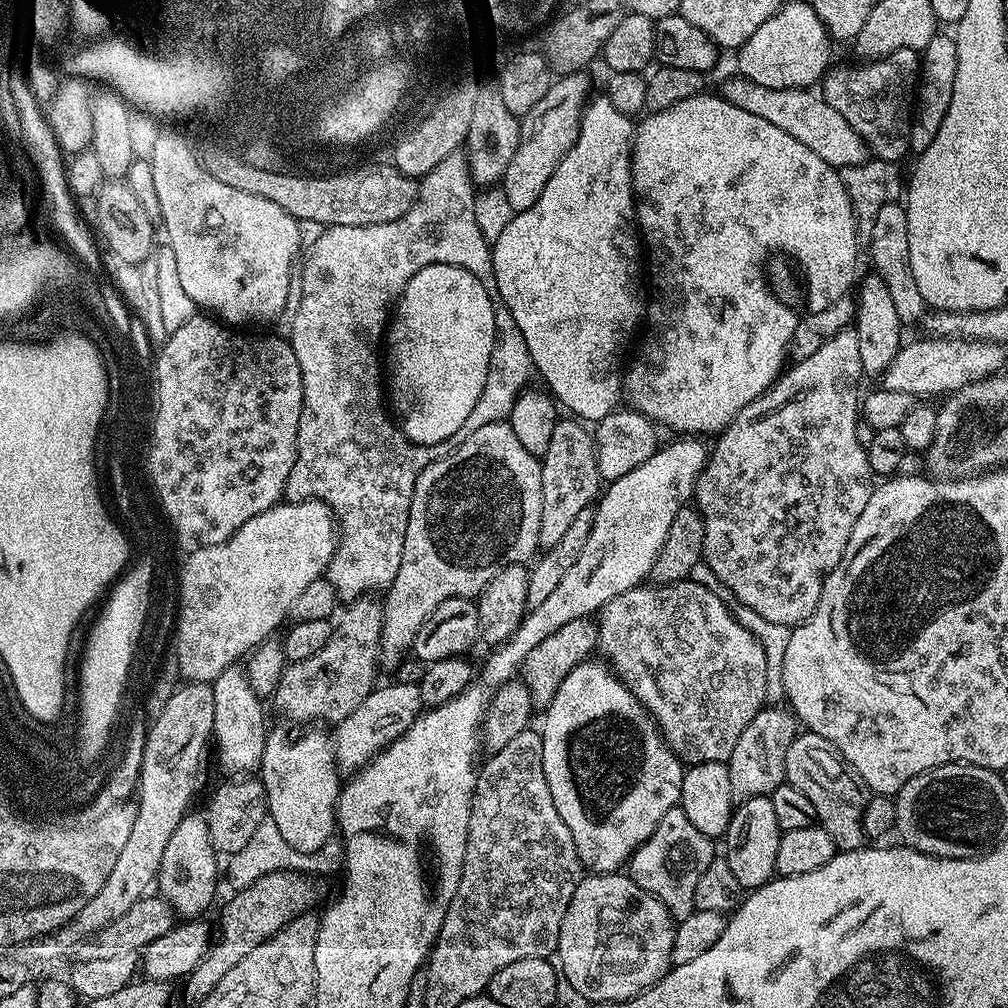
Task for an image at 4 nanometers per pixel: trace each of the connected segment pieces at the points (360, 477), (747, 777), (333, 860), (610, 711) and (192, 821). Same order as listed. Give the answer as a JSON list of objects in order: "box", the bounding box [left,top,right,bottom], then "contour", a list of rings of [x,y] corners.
[{"box":[284,154,493,602],"contour":[[[453,154],[447,156],[441,164],[424,176],[419,181],[419,199],[411,210],[400,220],[386,222],[382,225],[367,226],[332,226],[325,227],[317,238],[316,245],[308,252],[308,261],[304,264],[304,293],[300,296],[300,309],[292,320],[292,336],[290,343],[298,362],[302,366],[302,386],[304,387],[304,409],[300,419],[300,430],[298,442],[296,443],[296,462],[294,470],[290,472],[290,478],[284,487],[284,496],[289,501],[298,500],[321,500],[332,510],[332,515],[338,521],[338,543],[332,561],[328,563],[326,578],[334,586],[337,597],[344,602],[353,602],[367,597],[369,594],[376,594],[376,591],[387,589],[388,585],[394,582],[398,574],[398,566],[402,566],[402,550],[406,542],[406,522],[410,518],[410,502],[414,494],[416,480],[420,471],[430,466],[435,460],[440,460],[452,451],[454,444],[447,440],[441,444],[435,444],[427,448],[421,444],[411,444],[405,438],[403,431],[398,427],[397,421],[392,420],[384,413],[384,392],[380,389],[380,339],[384,336],[384,327],[390,320],[390,309],[404,295],[406,286],[418,270],[422,270],[431,264],[453,264],[459,268],[470,270],[480,280],[485,282],[493,279],[492,275],[492,248],[490,241],[483,236],[478,226],[478,218],[475,214],[475,202],[478,195],[477,185],[472,182],[472,175],[468,169],[467,159],[463,155]]]},{"box":[726,706,798,797],"contour":[[[765,706],[760,709],[758,714],[754,714],[750,726],[746,726],[746,730],[742,730],[742,738],[738,738],[730,758],[726,761],[733,797],[766,796],[771,794],[779,784],[785,783],[786,750],[790,750],[790,742],[797,735],[798,721],[787,707]]]},{"box":[228,818,344,890],"contour":[[[266,818],[254,830],[254,838],[242,846],[242,850],[231,853],[228,864],[228,880],[232,888],[239,890],[250,886],[268,872],[298,872],[303,874],[316,874],[314,872],[339,873],[344,866],[344,846],[340,842],[329,842],[319,848],[317,852],[299,852],[278,834],[278,826],[274,826],[271,818]]]},{"box":[542,658,685,874],"contour":[[[589,658],[574,666],[543,716],[542,770],[546,770],[546,786],[550,786],[558,818],[566,822],[570,838],[574,838],[581,865],[596,874],[623,869],[638,846],[654,834],[658,822],[679,805],[685,765],[672,753],[646,706],[603,659]]]},{"box":[158,815,218,918],"contour":[[[203,815],[184,816],[182,822],[178,822],[178,830],[174,830],[170,843],[166,845],[166,850],[162,854],[162,866],[158,877],[159,895],[163,896],[177,917],[200,918],[205,915],[203,912],[211,906],[212,899],[216,896],[216,859],[218,859],[218,853],[212,847],[208,837],[207,819]]]}]

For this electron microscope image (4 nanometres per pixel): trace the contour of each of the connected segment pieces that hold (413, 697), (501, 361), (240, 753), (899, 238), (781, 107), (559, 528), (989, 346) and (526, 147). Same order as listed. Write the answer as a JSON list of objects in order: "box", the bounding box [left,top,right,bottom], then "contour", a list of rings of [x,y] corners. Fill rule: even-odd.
[{"box":[334,682,425,774],"contour":[[[389,682],[385,688],[373,687],[371,694],[364,699],[362,706],[354,710],[334,728],[336,763],[345,773],[352,774],[365,768],[379,752],[383,752],[414,726],[425,707],[419,684],[402,685]],[[348,771],[348,772],[347,772]]]},{"box":[464,306,534,432],"contour":[[[500,306],[496,310],[496,345],[492,351],[492,365],[486,378],[486,386],[478,398],[476,408],[470,410],[470,418],[464,424],[464,432],[477,432],[482,426],[493,424],[499,420],[507,421],[512,414],[512,407],[520,393],[529,387],[528,380],[534,376],[530,350],[526,346],[526,338],[522,338],[522,330],[518,330],[518,322],[509,314],[508,309]]]},{"box":[212,666,270,774],"contour":[[[233,666],[222,670],[218,678],[213,680],[214,690],[214,726],[212,735],[214,737],[214,752],[220,755],[220,764],[228,774],[252,774],[257,771],[262,762],[262,756],[266,750],[266,738],[270,731],[270,724],[264,721],[264,708],[261,697],[257,696],[255,690],[250,686],[248,673],[243,667]]]},{"box":[866,202,926,325],"contour":[[[893,202],[882,206],[878,211],[878,218],[874,221],[874,230],[871,231],[870,242],[866,247],[872,252],[872,264],[875,275],[881,276],[886,282],[886,290],[890,290],[890,299],[898,309],[898,318],[901,325],[919,325],[926,315],[926,305],[918,290],[918,282],[914,282],[914,270],[910,270],[910,234],[908,233],[908,209],[903,203]]]},{"box":[722,78,869,170],"contour":[[[735,78],[722,89],[725,100],[742,110],[750,110],[750,114],[758,114],[758,118],[766,118],[766,122],[774,122],[778,130],[786,130],[790,138],[798,138],[802,146],[814,150],[822,162],[831,168],[841,170],[846,166],[858,166],[869,159],[868,143],[824,100],[823,95],[806,88],[783,88],[774,90],[766,86],[758,86],[758,82],[750,82],[743,78]]]},{"box":[540,418,602,549],"contour":[[[575,418],[557,419],[550,446],[540,460],[542,470],[542,522],[540,523],[540,548],[551,549],[562,542],[566,530],[574,526],[578,514],[589,511],[602,492],[602,481],[596,457],[596,442],[587,423]]]},{"box":[882,336,1005,398],"contour":[[[949,336],[923,339],[913,344],[905,343],[898,354],[894,354],[894,362],[890,362],[882,377],[883,388],[910,394],[913,398],[944,398],[962,386],[995,376],[1003,369],[1000,367],[1004,364],[1005,345],[985,340],[959,340]]]},{"box":[502,71,593,213],"contour":[[[587,71],[561,75],[553,83],[546,98],[542,98],[542,102],[538,102],[538,106],[534,106],[534,110],[530,110],[528,115],[523,117],[520,126],[520,145],[514,158],[510,158],[510,166],[506,168],[502,181],[504,194],[515,213],[526,210],[534,206],[534,202],[538,202],[542,190],[546,190],[546,182],[550,182],[562,158],[566,158],[566,154],[574,146],[580,133],[584,106],[593,91],[588,75]]]}]

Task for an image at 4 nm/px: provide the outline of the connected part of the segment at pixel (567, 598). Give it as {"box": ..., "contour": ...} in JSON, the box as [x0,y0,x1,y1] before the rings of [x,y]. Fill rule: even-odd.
{"box":[484,434,710,690],"contour":[[[688,434],[657,447],[656,453],[646,458],[642,466],[636,466],[634,470],[630,470],[630,474],[622,474],[622,478],[611,481],[603,489],[594,508],[592,529],[586,538],[586,546],[582,546],[582,554],[578,554],[578,562],[570,566],[570,570],[566,572],[558,587],[552,591],[550,598],[546,598],[546,602],[530,609],[511,640],[497,647],[493,651],[496,653],[485,662],[484,680],[489,684],[489,689],[495,690],[507,680],[513,679],[523,669],[526,654],[530,654],[534,646],[542,646],[543,640],[549,634],[554,634],[554,630],[566,626],[566,622],[595,617],[600,609],[606,607],[614,598],[618,598],[618,594],[631,588],[641,587],[651,577],[654,562],[670,534],[670,526],[678,510],[693,499],[696,484],[708,464],[710,448],[700,440],[703,439]]]}

